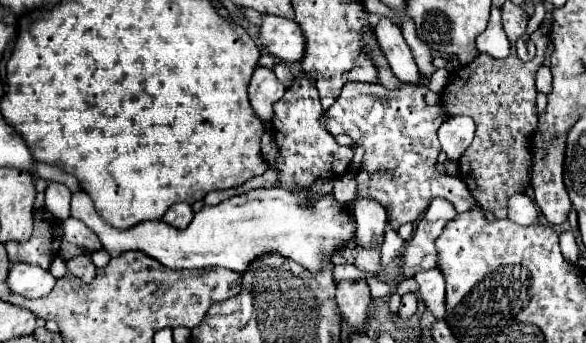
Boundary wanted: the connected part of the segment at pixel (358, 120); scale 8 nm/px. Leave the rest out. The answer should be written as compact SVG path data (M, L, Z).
M399 83L397 89L383 89L383 91L379 91L379 87L349 87L349 89L345 87L345 91L339 95L339 99L325 111L327 131L331 135L345 133L353 139L353 147L365 149L363 163L355 175L357 195L349 205L355 205L355 201L361 197L379 201L385 207L385 211L389 215L389 223L395 231L403 223L415 223L419 219L419 215L427 209L429 201L435 197L447 199L457 209L457 213L463 213L463 211L471 209L471 205L473 205L473 197L471 197L467 185L459 177L449 177L435 169L437 155L441 151L439 141L437 141L437 129L441 127L443 117L441 117L441 107L429 107L425 103L423 95L427 91L429 89L421 87L419 83Z

